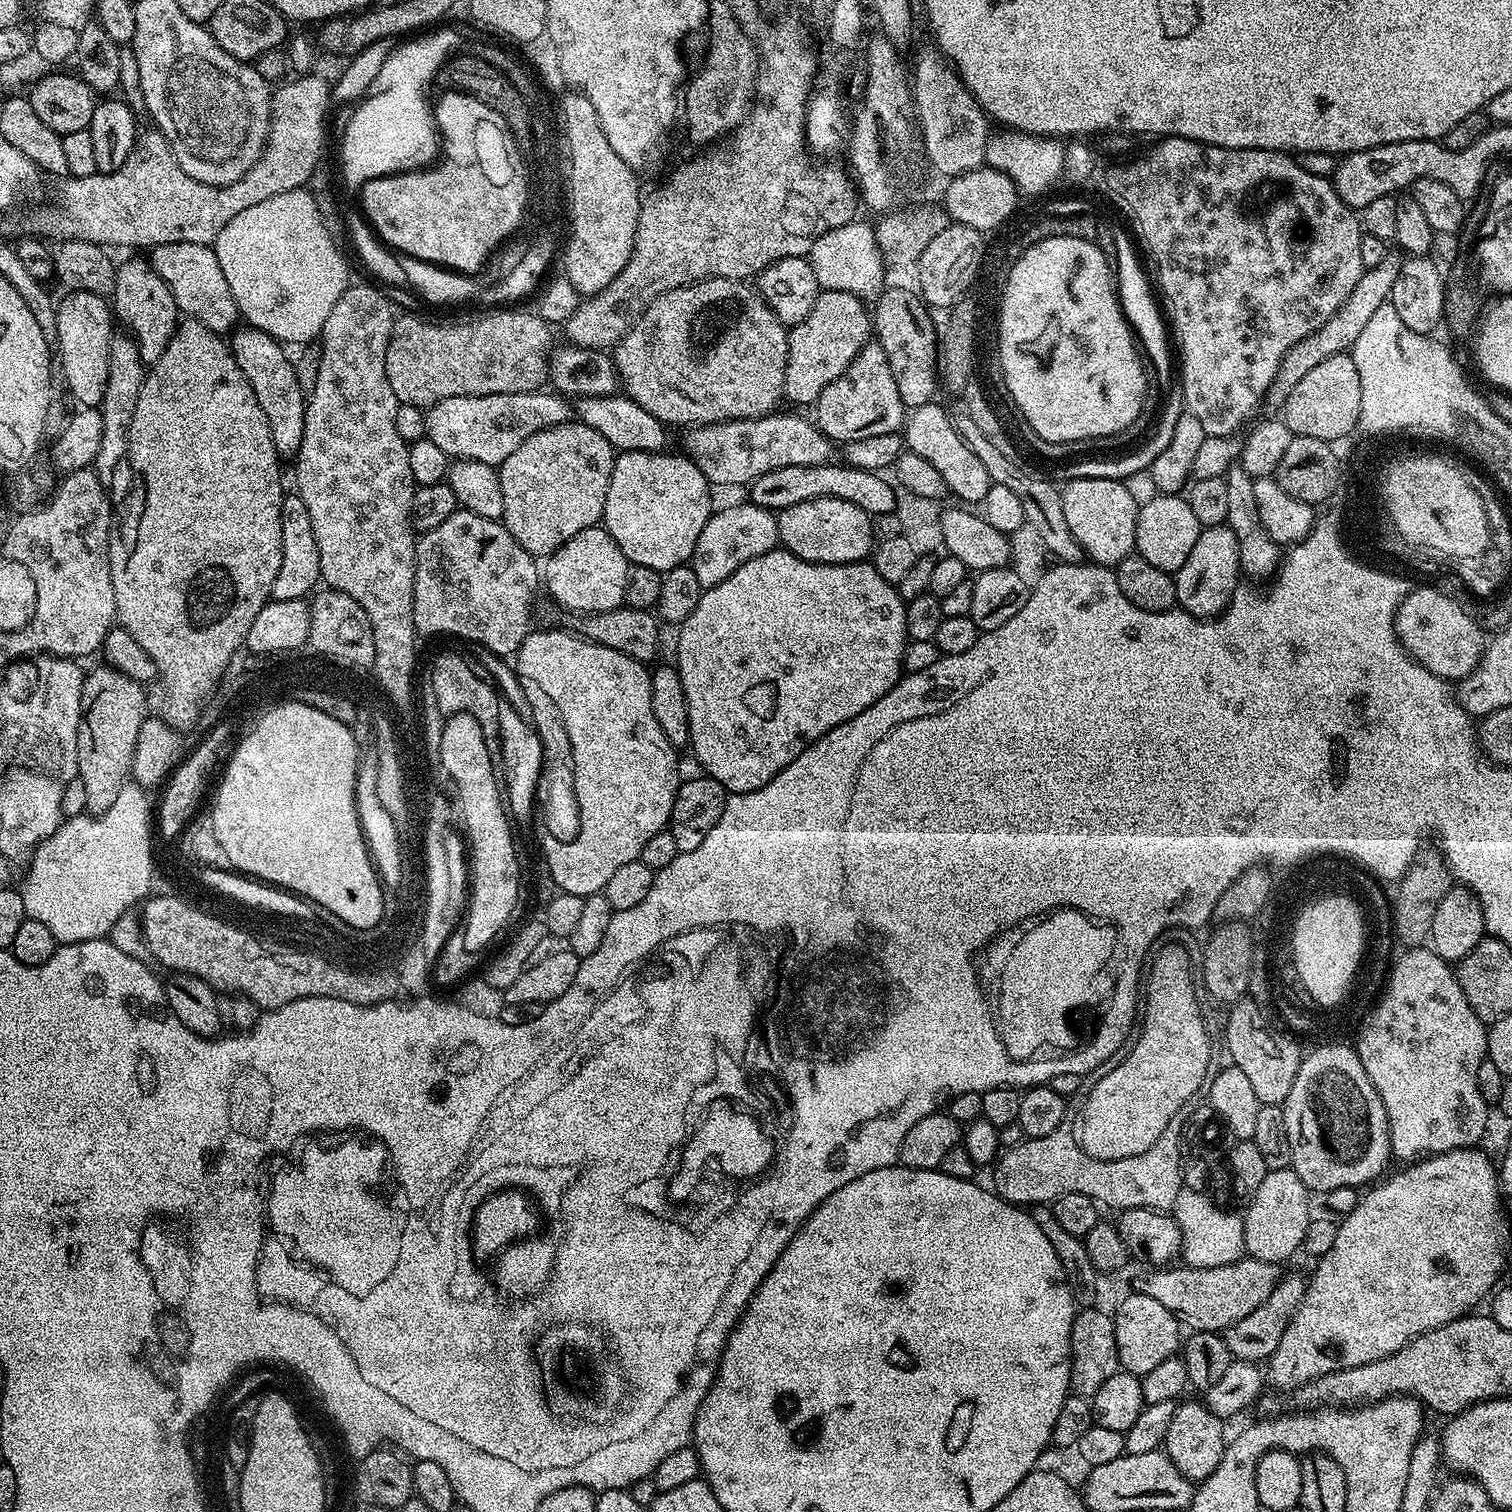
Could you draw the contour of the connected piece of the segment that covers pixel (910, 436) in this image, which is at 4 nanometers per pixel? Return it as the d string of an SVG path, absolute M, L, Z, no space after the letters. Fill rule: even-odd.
M940 402L911 409L902 428L902 439L907 451L918 454L918 458L926 458L926 462L930 462L930 466L934 466L934 470L942 474L942 482L946 482L953 497L956 495L960 499L957 501L976 506L986 498L986 490L990 490L993 484L990 474L986 474L986 466L982 466L978 454L974 454L974 450L966 446L966 442L958 434L953 417L948 417L947 410Z

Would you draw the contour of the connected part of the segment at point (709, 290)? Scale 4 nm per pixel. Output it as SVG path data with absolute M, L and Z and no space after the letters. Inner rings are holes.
M710 277L693 284L683 284L669 292L662 293L650 302L650 306L640 315L627 334L614 349L614 363L619 383L629 400L638 402L642 410L654 414L666 426L684 424L683 426L699 426L701 424L721 424L727 420L754 420L777 411L776 403L784 396L784 375L786 374L786 358L788 357L789 329L768 308L759 291L751 283L730 278Z

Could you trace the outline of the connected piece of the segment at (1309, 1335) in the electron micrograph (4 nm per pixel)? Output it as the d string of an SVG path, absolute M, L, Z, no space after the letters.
M1479 1147L1455 1148L1449 1152L1429 1155L1427 1158L1411 1163L1405 1167L1408 1168L1405 1172L1390 1177L1385 1184L1377 1183L1372 1186L1377 1186L1377 1188L1369 1187L1367 1189L1369 1192L1361 1198L1360 1204L1353 1206L1352 1213L1344 1221L1342 1219L1339 1221L1338 1238L1334 1238L1334 1246L1330 1246L1330 1250L1326 1250L1326 1254L1315 1261L1316 1273L1313 1274L1312 1280L1310 1276L1307 1281L1304 1301L1297 1304L1294 1318L1290 1322L1290 1326L1286 1326L1286 1334L1282 1334L1282 1342L1278 1342L1278 1350L1274 1350L1274 1354L1266 1361L1266 1380L1271 1387L1273 1384L1276 1388L1295 1390L1301 1388L1303 1384L1307 1384L1308 1381L1317 1380L1331 1372L1378 1362L1390 1354L1402 1350L1402 1346L1406 1346L1422 1333L1443 1324L1449 1324L1451 1320L1471 1313L1475 1309L1472 1307L1484 1295L1485 1299L1497 1287L1496 1279L1499 1278L1500 1271L1504 1268L1504 1255L1508 1252L1508 1224L1504 1221L1504 1208L1500 1205L1502 1193L1497 1165L1491 1164L1487 1154L1480 1151Z

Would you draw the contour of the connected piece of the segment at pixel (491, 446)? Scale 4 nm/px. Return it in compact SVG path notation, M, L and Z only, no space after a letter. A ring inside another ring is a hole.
M537 390L535 392L515 392L514 394L486 394L485 396L459 396L446 398L427 409L424 426L427 439L434 442L441 450L446 450L450 458L473 460L499 466L526 438L530 438L538 430L553 428L559 424L569 423L573 419L574 408L563 395L552 390Z

